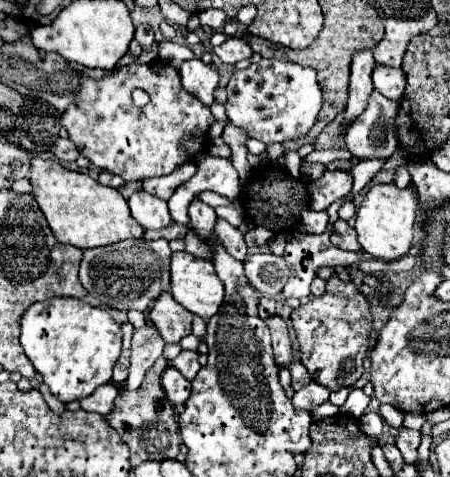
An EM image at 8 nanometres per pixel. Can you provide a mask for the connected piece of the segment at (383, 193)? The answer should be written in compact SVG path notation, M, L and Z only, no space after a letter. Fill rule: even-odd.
M395 183L371 187L355 215L355 231L359 235L361 249L383 261L393 261L407 255L413 241L417 203L417 191L411 185L405 189L399 189Z

